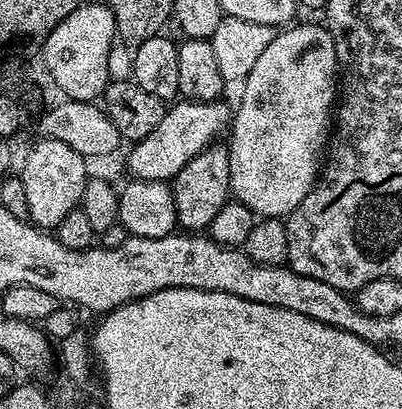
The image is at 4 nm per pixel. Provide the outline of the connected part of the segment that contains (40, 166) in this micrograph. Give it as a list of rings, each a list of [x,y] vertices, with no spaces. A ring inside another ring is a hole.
[[[45,138],[39,142],[29,149],[24,168],[18,171],[18,176],[26,193],[28,219],[41,229],[55,229],[66,213],[79,208],[82,189],[86,189],[90,172],[84,164],[87,163],[85,156],[70,149],[70,145]]]

